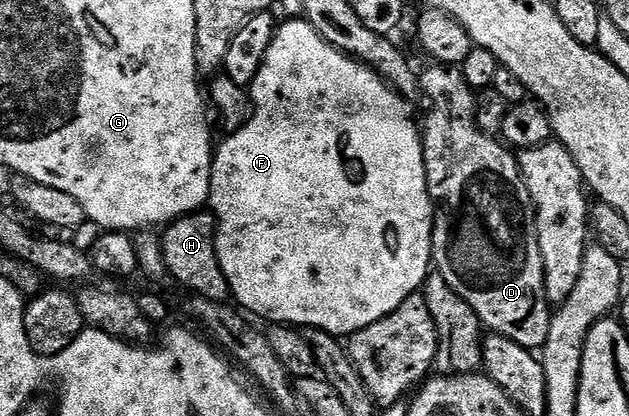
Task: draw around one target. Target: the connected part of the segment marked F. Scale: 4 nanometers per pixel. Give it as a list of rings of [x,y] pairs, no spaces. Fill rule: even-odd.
[[[292,17],[287,21],[289,23],[281,22],[277,26],[262,69],[258,69],[250,84],[248,122],[240,130],[231,132],[221,147],[219,144],[212,160],[210,210],[216,217],[216,256],[228,281],[231,298],[245,312],[261,315],[272,325],[291,325],[297,329],[325,331],[337,337],[351,337],[355,331],[366,329],[366,325],[382,321],[382,317],[394,313],[402,301],[417,294],[430,274],[428,266],[433,266],[434,204],[428,194],[422,127],[419,122],[416,124],[413,104],[373,67],[340,51],[333,43],[327,43],[307,18]]]

